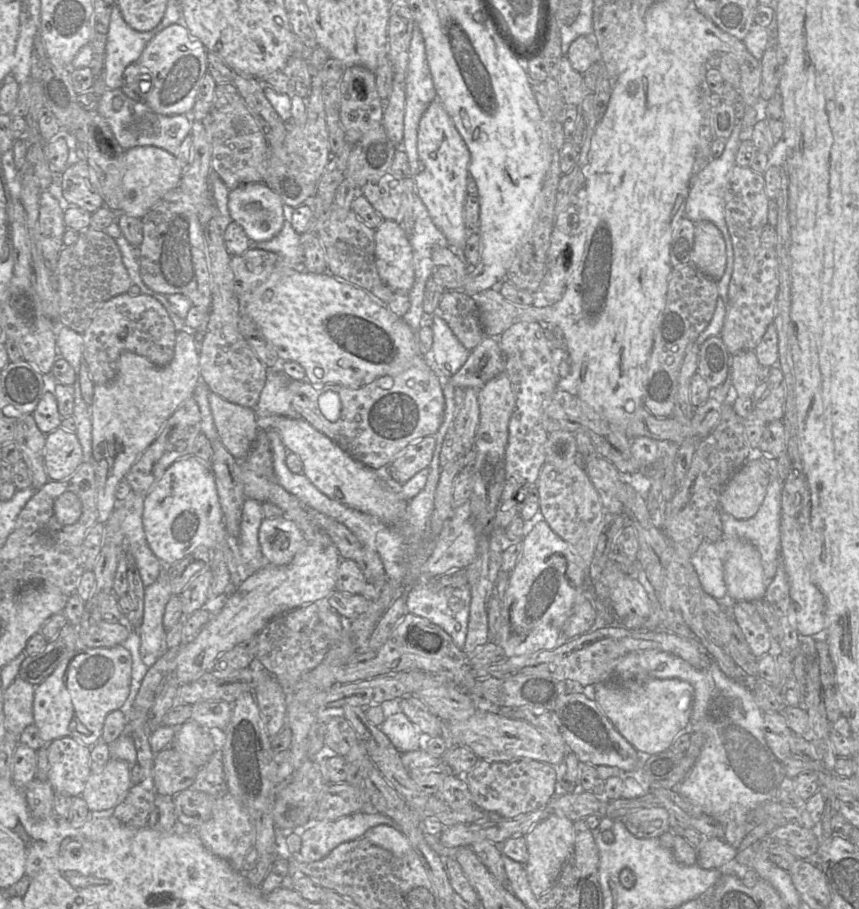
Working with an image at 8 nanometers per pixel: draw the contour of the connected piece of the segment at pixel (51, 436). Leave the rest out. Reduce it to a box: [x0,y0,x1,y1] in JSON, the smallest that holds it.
[44,426,83,480]

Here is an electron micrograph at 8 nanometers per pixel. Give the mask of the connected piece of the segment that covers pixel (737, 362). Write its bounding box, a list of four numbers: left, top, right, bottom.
[731,351,760,397]

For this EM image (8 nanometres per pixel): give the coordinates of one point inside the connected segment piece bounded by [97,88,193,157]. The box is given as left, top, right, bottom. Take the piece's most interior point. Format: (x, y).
(134, 123)

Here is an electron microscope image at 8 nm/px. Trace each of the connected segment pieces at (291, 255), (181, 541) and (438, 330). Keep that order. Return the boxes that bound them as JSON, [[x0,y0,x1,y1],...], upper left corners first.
[[252,221,305,269],[142,455,243,616],[424,313,470,379]]

